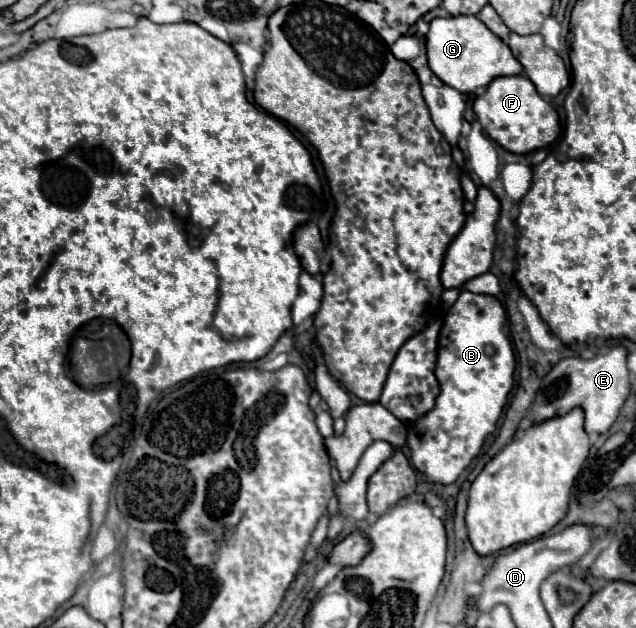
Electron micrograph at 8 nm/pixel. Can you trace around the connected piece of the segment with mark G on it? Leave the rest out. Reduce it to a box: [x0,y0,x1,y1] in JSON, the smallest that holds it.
[427,16,523,94]

